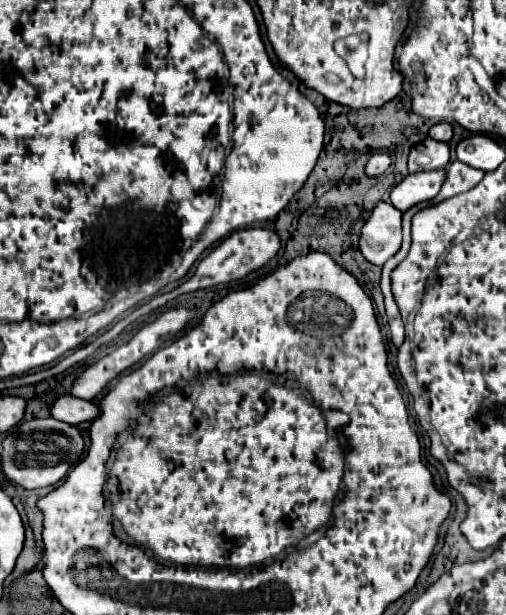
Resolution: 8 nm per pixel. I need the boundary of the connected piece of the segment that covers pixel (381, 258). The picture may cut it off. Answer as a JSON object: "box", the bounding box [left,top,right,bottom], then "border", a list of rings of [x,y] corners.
{"box":[359,201,401,265],"border":[[[379,201],[371,217],[361,227],[359,251],[373,265],[383,265],[401,247],[401,211],[387,201]]]}

